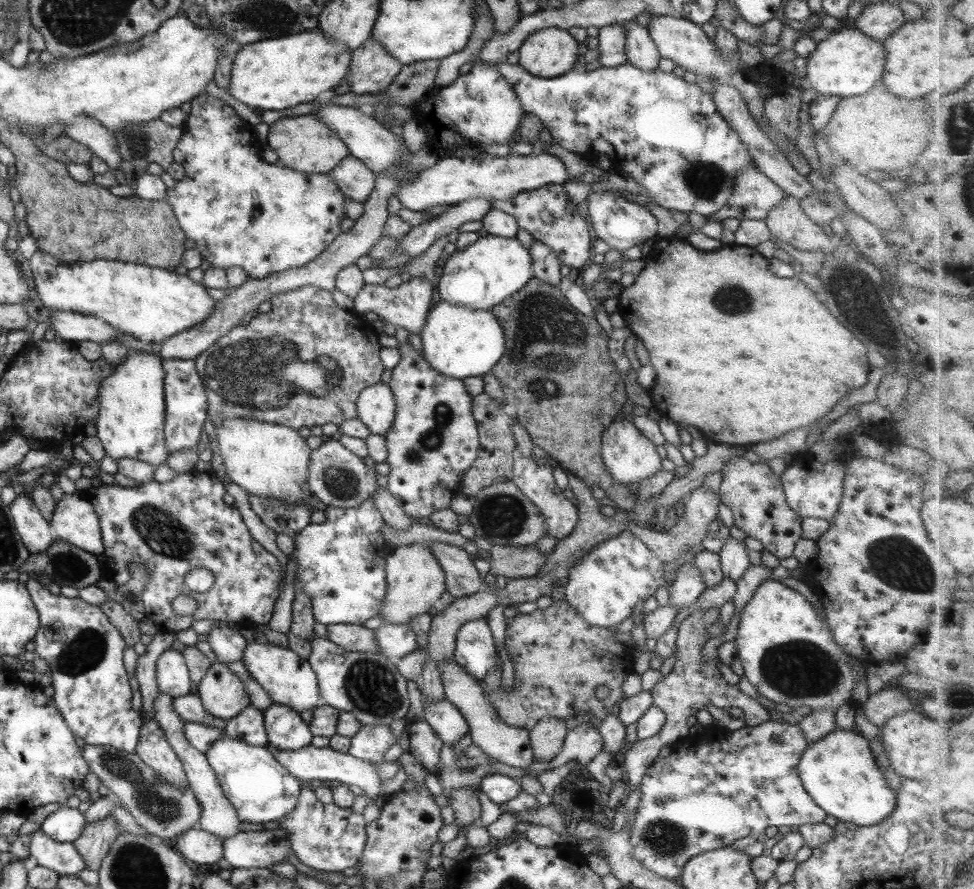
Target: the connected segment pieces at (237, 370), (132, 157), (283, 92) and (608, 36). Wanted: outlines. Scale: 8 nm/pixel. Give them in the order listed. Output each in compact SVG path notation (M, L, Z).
M301 286L295 290L285 291L271 295L270 309L266 313L254 314L246 325L235 325L225 336L218 338L207 350L194 358L196 374L204 385L207 395L206 415L210 418L213 427L217 429L221 421L232 418L255 419L261 422L288 426L291 430L299 428L311 428L311 426L323 426L325 422L332 422L337 427L343 421L356 418L355 406L358 394L367 386L380 383L384 371L379 359L380 345L377 341L377 332L362 316L353 314L350 310L342 309L331 299L329 291L314 287Z
M160 119L125 124L124 128L114 132L113 135L121 158L118 170L125 175L126 181L132 184L140 175L146 173L149 164L157 164L171 179L176 182L181 181L185 177L185 172L178 163L172 160L172 153L182 135L183 126L173 127Z
M315 27L281 38L266 38L240 46L229 72L229 95L249 109L279 111L315 100L325 90L343 82L351 52L345 45L325 37Z
M621 23L601 27L596 37L598 40L597 52L599 52L596 60L601 67L615 67L626 62L623 50L625 29L621 27Z

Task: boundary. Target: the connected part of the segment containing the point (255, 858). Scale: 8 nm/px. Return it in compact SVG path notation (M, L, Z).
M281 828L239 831L222 841L222 860L233 869L267 868L271 863L286 862L285 855L293 855L287 839L289 839L287 832L283 832Z

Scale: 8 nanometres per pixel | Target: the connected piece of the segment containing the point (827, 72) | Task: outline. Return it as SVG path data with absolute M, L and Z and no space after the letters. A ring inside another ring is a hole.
M839 28L820 41L809 54L805 65L805 77L815 93L822 96L837 96L841 99L862 96L877 81L885 64L885 51L880 40L872 39L855 28Z

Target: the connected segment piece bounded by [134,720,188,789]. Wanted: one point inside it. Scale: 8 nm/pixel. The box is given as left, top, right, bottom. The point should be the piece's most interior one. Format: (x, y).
(152, 748)

